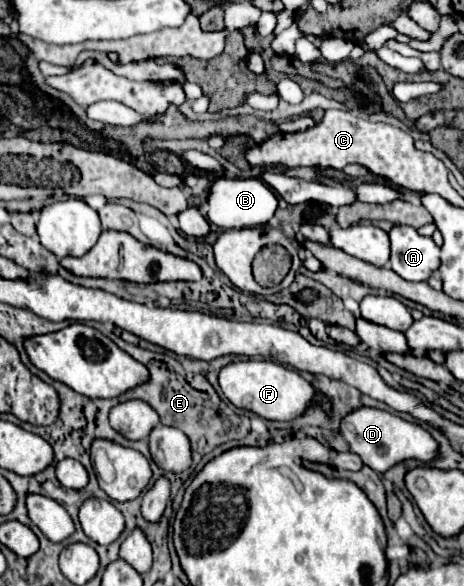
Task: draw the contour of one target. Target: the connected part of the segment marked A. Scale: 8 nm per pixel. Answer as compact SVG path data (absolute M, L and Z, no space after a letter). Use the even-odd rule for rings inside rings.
M394 226L390 230L390 242L390 268L404 280L428 280L440 266L440 248L432 238L420 236L410 226Z

